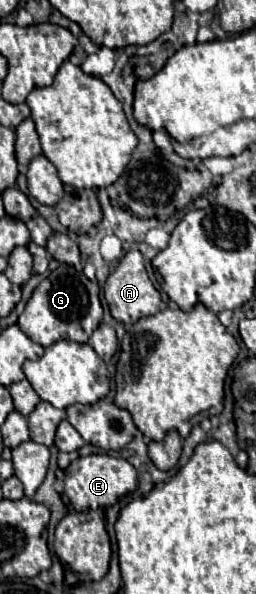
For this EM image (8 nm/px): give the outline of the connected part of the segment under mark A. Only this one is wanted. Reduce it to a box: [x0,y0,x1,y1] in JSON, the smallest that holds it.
[104,249,160,323]

